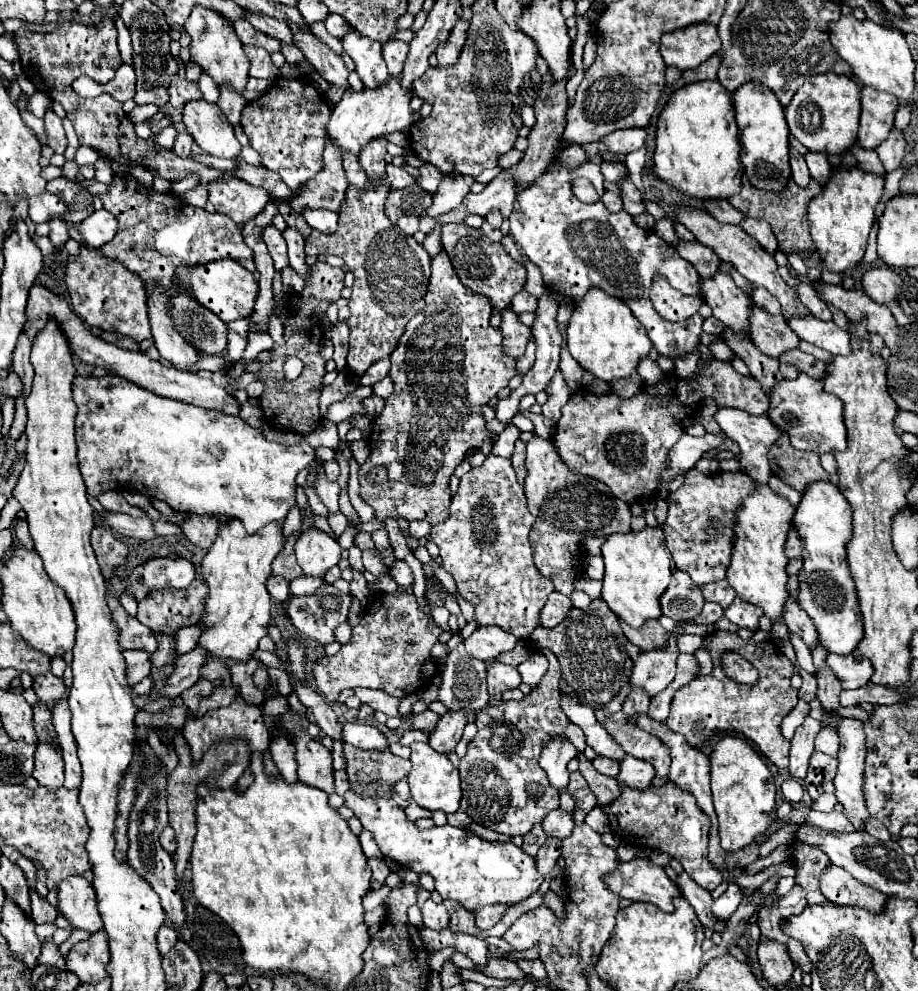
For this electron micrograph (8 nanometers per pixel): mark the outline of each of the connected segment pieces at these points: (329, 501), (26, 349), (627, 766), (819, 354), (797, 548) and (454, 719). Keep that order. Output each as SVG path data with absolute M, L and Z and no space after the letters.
M317 465L317 467L313 469L313 473L315 473L315 477L317 477L317 481L315 481L315 491L317 491L319 499L325 503L325 507L327 507L329 511L339 511L339 503L337 503L337 499L339 499L339 485L337 485L335 481L329 481L329 479L325 477L323 465Z
M23 331L19 335L19 345L17 345L15 353L13 353L13 371L25 383L25 397L27 397L27 391L31 389L31 381L33 381L33 365L29 361L29 353L31 353L31 339Z
M625 755L625 759L621 761L621 773L617 775L617 781L623 781L635 789L647 789L651 787L653 779L655 779L655 769L651 763Z
M805 341L799 343L799 349L805 351L805 353L809 353L809 355L813 355L813 357L817 357L817 359L821 359L821 361L825 361L825 363L831 363L831 361L833 361L833 355L831 355L831 353L823 351L823 349L815 347L815 345L807 345Z
M795 529L789 531L787 543L785 543L785 555L787 555L787 559L801 557L801 541L799 541L799 535L795 533Z
M447 711L441 719L435 731L429 735L429 743L439 753L451 753L455 745L459 743L465 725L469 723L469 715L461 711Z

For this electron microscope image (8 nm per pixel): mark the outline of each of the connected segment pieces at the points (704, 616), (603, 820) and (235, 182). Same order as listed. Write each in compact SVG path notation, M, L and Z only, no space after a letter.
M707 601L707 603L703 605L703 611L701 611L693 621L685 623L717 623L721 617L723 617L723 609L721 609L721 605L717 605L717 603L709 603L709 601Z
M595 807L595 809L587 815L585 823L587 823L593 831L597 831L599 835L603 835L603 833L607 833L607 831L609 831L609 821L607 821L607 815L603 815L603 811L601 811L599 807Z
M225 173L221 179L209 183L209 201L215 211L229 215L235 223L243 225L243 221L249 221L263 211L269 193L263 187L253 187L247 181Z

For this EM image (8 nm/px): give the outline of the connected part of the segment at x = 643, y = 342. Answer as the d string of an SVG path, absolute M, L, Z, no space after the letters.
M593 287L573 309L567 325L567 347L585 371L603 381L611 381L629 377L637 369L639 359L649 355L651 341L643 325L635 319L635 315L623 301Z

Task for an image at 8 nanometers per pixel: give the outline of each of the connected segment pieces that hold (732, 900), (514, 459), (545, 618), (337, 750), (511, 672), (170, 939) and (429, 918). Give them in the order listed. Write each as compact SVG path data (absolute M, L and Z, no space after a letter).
M729 883L729 887L727 887L727 891L719 897L719 899L715 899L713 901L713 913L719 917L719 919L729 919L731 917L731 913L737 909L737 905L741 903L741 899L743 899L743 891L741 891L741 887L737 887L735 883Z
M521 439L515 443L515 451L511 455L511 463L515 467L515 473L519 477L519 483L523 483L525 481L525 475L527 475L527 469L525 469L525 443Z
M553 591L553 593L549 595L549 599L547 599L543 611L541 611L541 625L543 625L543 627L549 627L549 629L555 627L555 625L559 625L559 623L567 617L569 609L571 609L569 597L565 597L565 595Z
M340 741L333 742L332 759L333 759L333 763L332 763L333 768L335 771L345 767L346 761L344 758L342 742Z
M495 663L495 665L487 667L487 683L489 683L489 693L493 697L501 697L501 693L505 689L519 687L521 677L519 677L519 673L517 673L515 667Z
M165 927L163 931L159 931L159 951L163 955L167 955L173 949L173 945L177 943L177 939L179 939L177 931L171 929L171 927Z
M427 899L425 905L421 907L421 913L423 913L423 925L427 929L445 929L449 925L449 913L445 905L437 905L431 899Z

